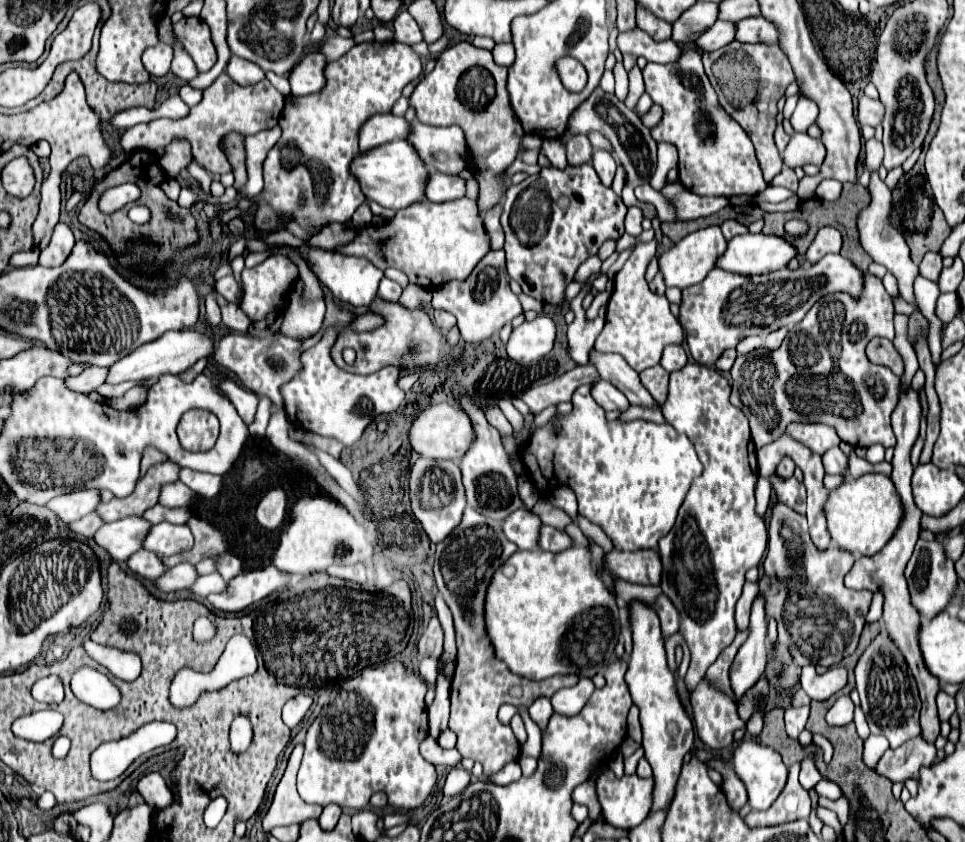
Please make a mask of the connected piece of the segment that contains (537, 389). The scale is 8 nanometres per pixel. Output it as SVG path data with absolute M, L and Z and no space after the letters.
M592 364L588 366L576 366L574 370L557 376L548 383L538 384L532 383L521 395L521 398L532 412L542 412L548 406L560 404L560 402L570 402L572 400L572 392L582 386L582 384L590 384L598 378L598 372Z

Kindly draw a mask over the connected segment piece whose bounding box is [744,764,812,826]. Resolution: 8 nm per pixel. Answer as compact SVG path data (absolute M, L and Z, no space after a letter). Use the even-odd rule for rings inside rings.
M800 764L790 766L786 788L782 790L780 798L772 804L770 810L764 812L750 812L744 820L748 826L776 826L798 818L808 818L812 810L812 800L806 788L798 782Z

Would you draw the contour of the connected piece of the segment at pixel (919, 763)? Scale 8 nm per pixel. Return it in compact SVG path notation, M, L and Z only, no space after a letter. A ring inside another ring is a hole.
M916 736L896 750L886 750L874 770L890 782L904 782L908 778L918 778L918 770L934 764L934 760L934 744L928 744L922 736Z

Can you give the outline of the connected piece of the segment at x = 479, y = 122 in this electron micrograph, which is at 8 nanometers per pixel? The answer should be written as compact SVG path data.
M458 42L438 56L434 70L414 88L410 96L410 106L416 110L416 120L430 126L456 124L464 130L472 156L472 168L480 172L476 174L480 184L480 212L486 212L500 202L504 192L500 172L514 162L524 136L522 124L516 120L508 100L506 80L508 68L498 66L490 50L480 50L468 42Z

